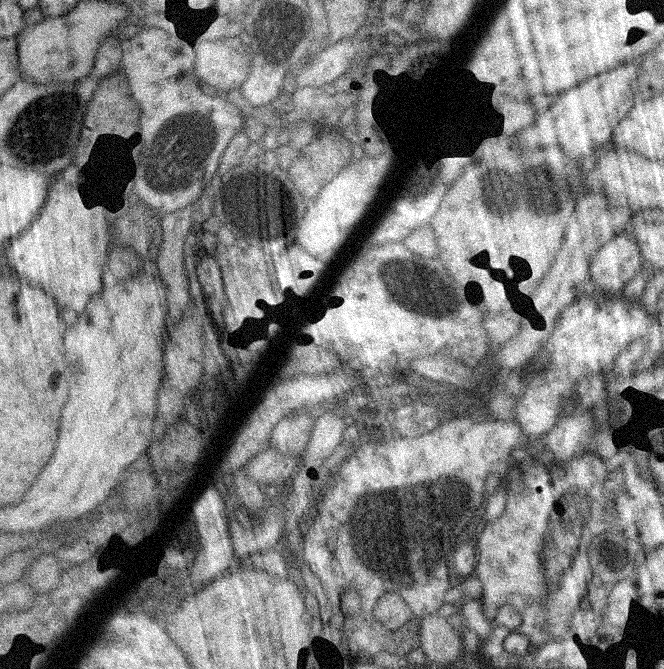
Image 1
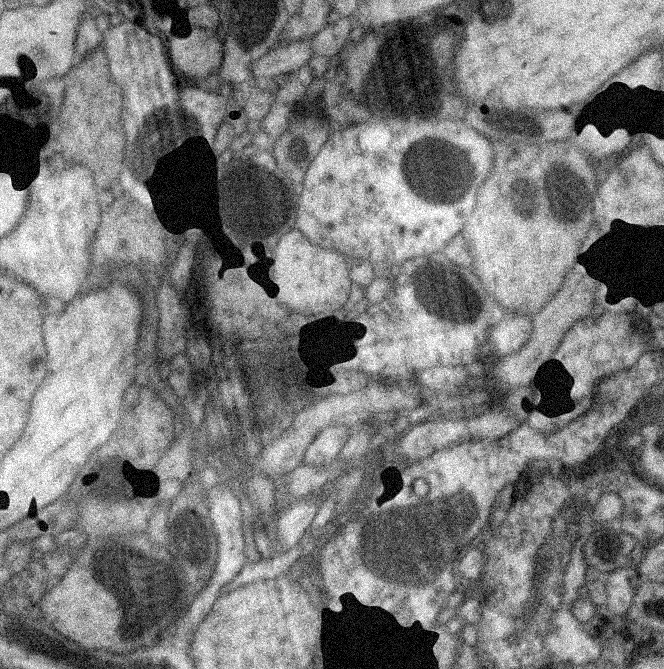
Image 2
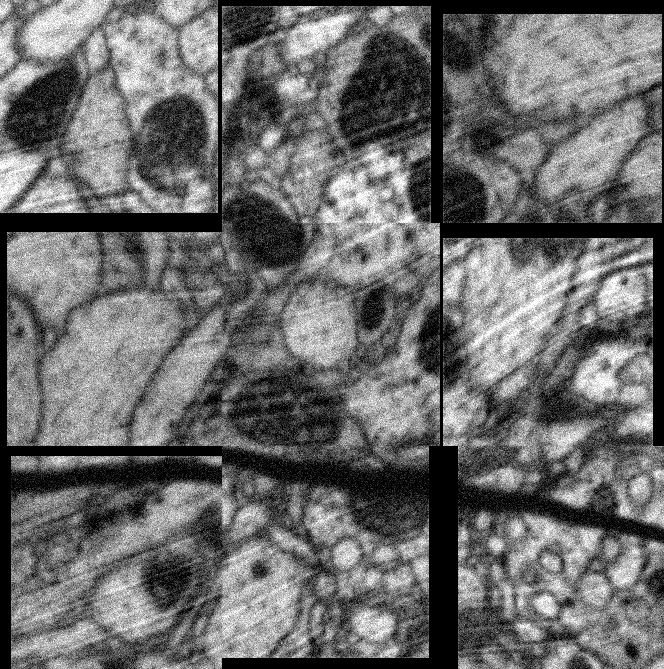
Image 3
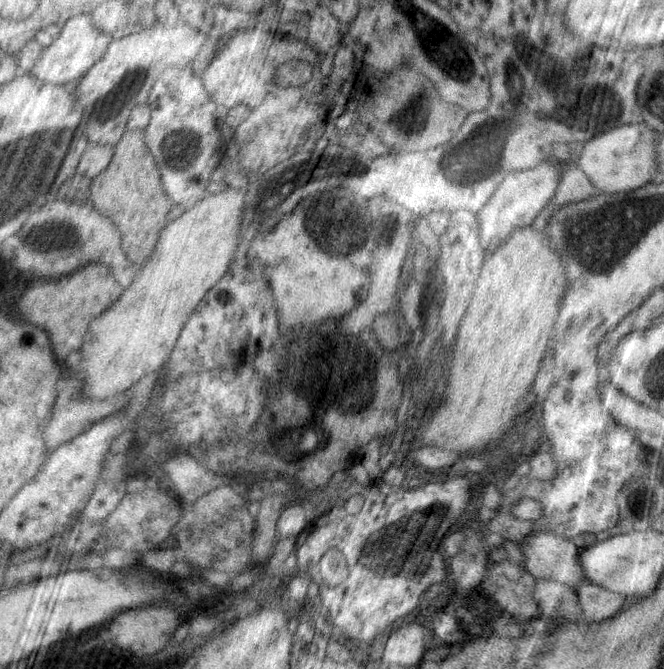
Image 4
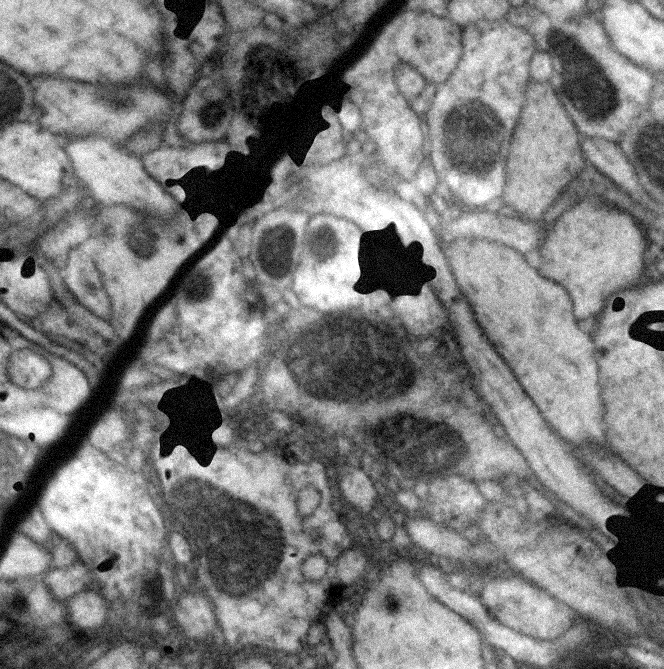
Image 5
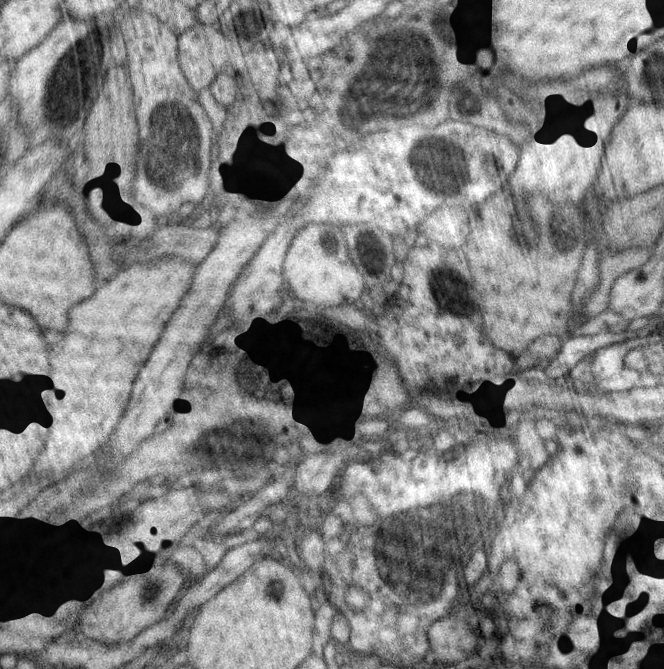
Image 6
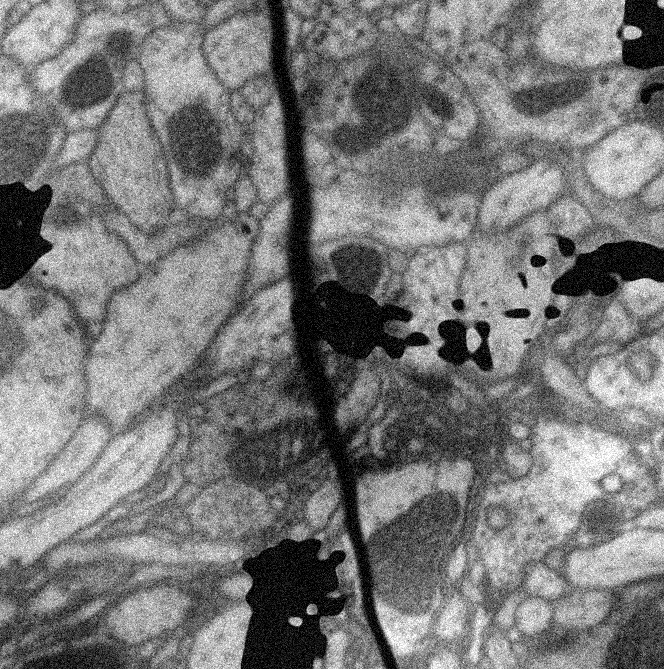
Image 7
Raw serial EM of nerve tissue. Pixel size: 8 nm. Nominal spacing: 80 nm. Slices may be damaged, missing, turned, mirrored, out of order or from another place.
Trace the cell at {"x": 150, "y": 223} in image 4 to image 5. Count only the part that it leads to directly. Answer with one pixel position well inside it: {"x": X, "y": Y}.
{"x": 546, "y": 153}

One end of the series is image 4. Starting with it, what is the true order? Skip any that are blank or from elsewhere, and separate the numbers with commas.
4, 7, 5, 6, 3, 1, 2

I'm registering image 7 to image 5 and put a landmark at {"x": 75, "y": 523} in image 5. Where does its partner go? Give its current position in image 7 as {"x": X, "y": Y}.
{"x": 546, "y": 539}

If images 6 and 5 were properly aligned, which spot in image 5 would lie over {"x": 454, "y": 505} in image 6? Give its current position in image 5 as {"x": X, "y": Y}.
{"x": 207, "y": 493}

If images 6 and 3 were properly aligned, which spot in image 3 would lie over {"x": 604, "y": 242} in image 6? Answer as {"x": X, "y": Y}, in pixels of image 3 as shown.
{"x": 598, "y": 243}

